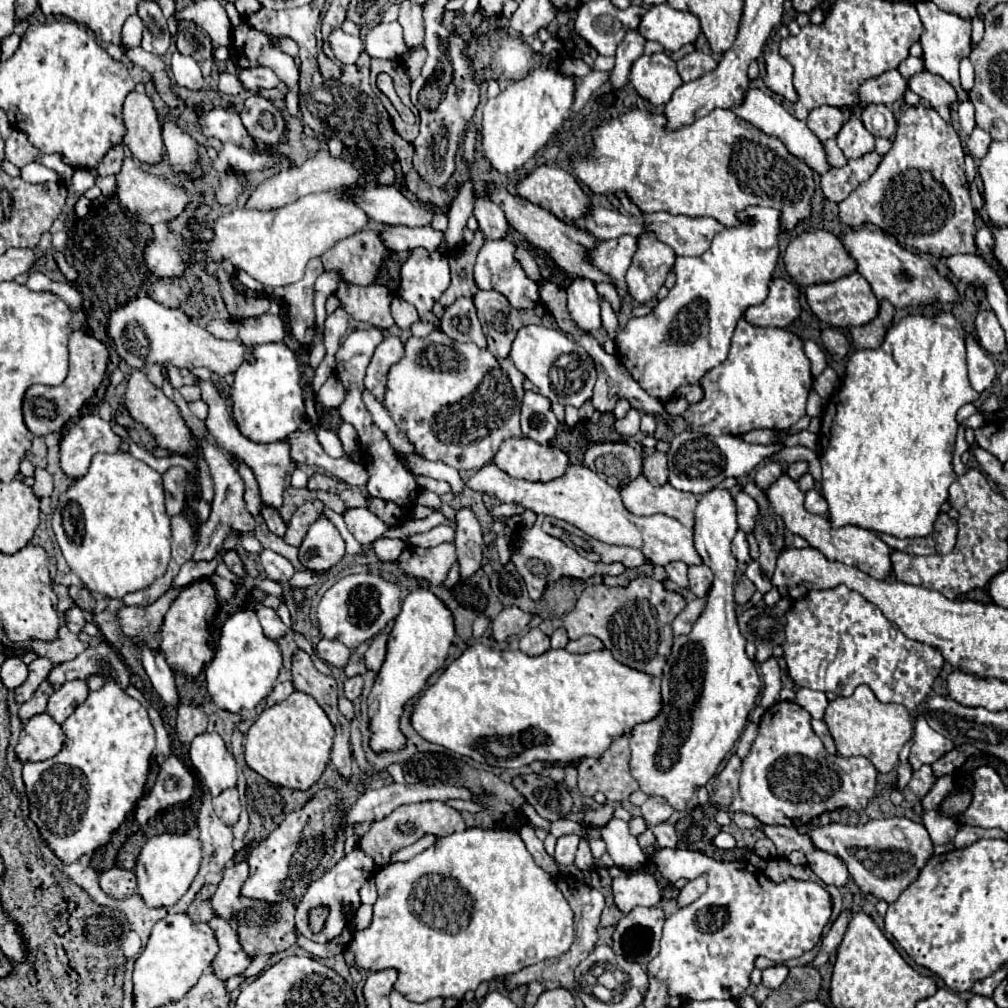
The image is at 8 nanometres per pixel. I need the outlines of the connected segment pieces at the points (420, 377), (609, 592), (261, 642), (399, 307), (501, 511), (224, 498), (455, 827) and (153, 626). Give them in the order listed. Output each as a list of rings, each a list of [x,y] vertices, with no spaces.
[[[435,330],[425,338],[411,336],[405,342],[405,356],[389,370],[385,408],[423,458],[441,460],[457,470],[481,468],[491,462],[505,438],[521,436],[519,412],[525,392],[523,380],[525,376],[515,370],[509,358],[499,362],[489,350],[479,348],[473,342],[455,342],[447,338],[441,330]]]
[[[639,576],[629,586],[589,586],[583,590],[575,604],[575,610],[555,620],[555,628],[565,628],[569,640],[577,640],[585,634],[597,636],[613,658],[633,670],[649,676],[661,676],[661,670],[671,654],[673,632],[671,622],[685,608],[685,600],[677,592],[665,590],[661,582],[651,576]]]
[[[241,610],[225,620],[215,642],[213,658],[205,666],[207,692],[211,700],[227,710],[239,712],[241,708],[255,708],[265,696],[273,692],[281,670],[281,648],[279,642],[265,636],[253,610]]]
[[[399,296],[393,298],[391,314],[393,314],[393,318],[395,318],[395,324],[397,324],[401,330],[409,330],[411,324],[419,320],[417,310],[415,310],[411,304],[407,304],[403,298],[399,298]]]
[[[501,502],[493,508],[493,516],[503,518],[503,516],[521,516],[525,512],[525,508],[517,502]]]
[[[199,440],[199,448],[201,448],[205,462],[209,464],[209,470],[211,470],[211,476],[213,476],[213,482],[215,482],[215,498],[213,498],[211,516],[199,530],[199,540],[197,540],[197,550],[193,554],[193,562],[211,562],[211,560],[217,558],[229,528],[235,528],[239,534],[253,532],[255,530],[255,518],[245,510],[243,480],[237,474],[237,470],[233,468],[233,464],[229,462],[229,458],[225,456],[225,452],[221,448],[217,448],[215,444],[207,442],[207,440]]]
[[[431,800],[431,802],[419,802],[419,804],[403,804],[397,810],[393,810],[387,818],[373,822],[371,830],[359,840],[359,848],[365,854],[369,854],[381,870],[385,864],[389,864],[389,856],[393,852],[397,852],[405,846],[411,846],[419,838],[423,838],[427,834],[435,834],[437,838],[441,838],[441,836],[449,836],[449,834],[459,832],[459,830],[465,830],[463,816],[455,808],[447,806],[445,802]]]
[[[171,588],[161,598],[157,598],[153,604],[147,606],[125,606],[119,610],[117,618],[121,624],[121,630],[135,642],[143,640],[151,648],[161,646],[161,626],[163,618],[171,606],[171,602],[179,596],[179,588]]]

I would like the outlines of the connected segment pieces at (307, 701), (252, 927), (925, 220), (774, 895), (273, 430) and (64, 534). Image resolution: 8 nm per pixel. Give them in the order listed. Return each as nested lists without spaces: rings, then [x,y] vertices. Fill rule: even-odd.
[[[293,692],[287,700],[263,710],[245,736],[245,760],[251,770],[271,784],[309,790],[329,762],[335,730],[323,708],[305,692]]]
[[[247,860],[235,864],[233,868],[227,868],[225,874],[223,874],[223,880],[221,880],[219,888],[217,888],[217,892],[211,898],[215,914],[221,916],[221,918],[227,918],[227,922],[231,922],[231,926],[237,930],[239,942],[241,942],[243,950],[247,950],[247,954],[251,954],[251,956],[277,954],[277,952],[283,952],[289,946],[295,946],[297,944],[299,948],[303,948],[311,956],[317,956],[317,958],[333,958],[337,954],[341,954],[349,946],[349,942],[353,938],[353,930],[349,926],[349,920],[355,914],[355,910],[351,910],[351,906],[345,906],[343,908],[345,918],[347,918],[345,930],[337,938],[333,938],[333,940],[329,940],[325,944],[317,944],[317,942],[301,936],[297,932],[297,928],[295,928],[297,900],[281,900],[281,902],[273,904],[273,902],[267,902],[267,900],[253,900],[253,898],[241,896],[241,886],[245,884],[247,876],[249,876],[249,864],[247,864]]]
[[[925,104],[907,108],[907,112],[903,112],[899,118],[891,150],[883,156],[875,174],[871,174],[869,180],[865,180],[839,204],[839,216],[845,226],[859,226],[863,222],[871,222],[881,230],[889,228],[885,232],[895,236],[901,246],[917,248],[919,252],[927,252],[937,258],[943,254],[975,254],[977,226],[975,212],[969,200],[969,184],[965,180],[965,152],[953,124],[945,122],[933,108]]]
[[[661,848],[655,854],[655,864],[657,870],[672,884],[681,878],[688,879],[688,874],[694,872],[705,872],[709,876],[707,892],[665,920],[661,950],[647,964],[647,972],[651,976],[669,984],[671,996],[685,996],[689,1000],[737,1000],[749,986],[749,976],[755,968],[753,964],[757,956],[771,958],[777,964],[783,964],[789,958],[799,958],[819,942],[821,932],[831,918],[831,896],[817,882],[793,878],[773,882],[749,862],[715,862],[699,852],[681,848]]]
[[[259,344],[251,346],[255,362],[243,362],[235,372],[231,386],[233,418],[243,436],[253,442],[269,444],[295,432],[305,416],[303,390],[300,386],[301,373],[295,354],[283,344]]]
[[[129,452],[95,454],[89,472],[77,478],[57,502],[53,512],[53,532],[69,568],[81,578],[91,592],[99,592],[109,598],[121,598],[123,594],[147,588],[155,578],[167,570],[171,558],[171,528],[165,514],[163,480],[149,464],[133,458]]]

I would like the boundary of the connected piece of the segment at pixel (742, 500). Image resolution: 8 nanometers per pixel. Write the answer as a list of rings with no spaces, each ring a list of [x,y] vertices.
[[[739,492],[735,496],[735,502],[737,502],[737,524],[739,524],[739,530],[743,530],[745,534],[753,534],[755,516],[757,516],[757,502],[745,492]]]

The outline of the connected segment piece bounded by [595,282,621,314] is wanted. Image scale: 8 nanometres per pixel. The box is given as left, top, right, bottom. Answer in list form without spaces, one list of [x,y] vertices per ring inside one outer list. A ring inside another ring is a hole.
[[[601,282],[601,284],[597,284],[595,286],[597,288],[597,292],[613,306],[613,310],[619,314],[619,310],[621,310],[621,300],[619,300],[619,294],[617,294],[617,290],[611,286],[611,284],[605,284],[605,282]]]

